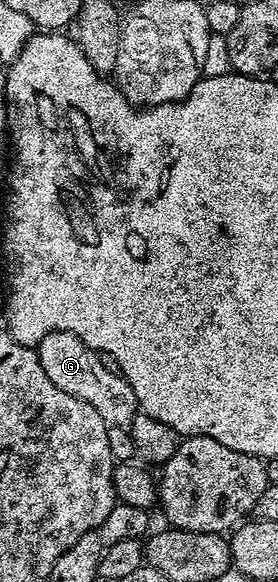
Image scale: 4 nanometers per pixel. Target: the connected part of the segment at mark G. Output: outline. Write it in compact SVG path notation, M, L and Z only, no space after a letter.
M47 332L43 340L37 341L36 351L40 366L44 366L44 374L48 374L52 386L56 386L56 390L64 390L64 394L72 394L72 398L80 398L80 402L88 402L88 406L92 406L92 410L96 410L96 414L100 414L109 427L127 427L139 415L140 405L133 386L127 382L125 375L106 370L103 357L95 349L89 348L85 340L76 338L70 332Z

